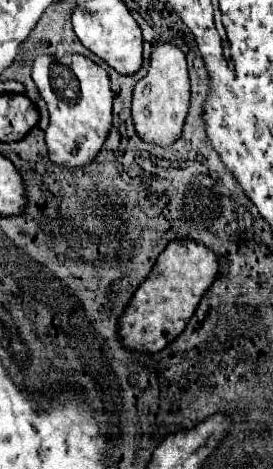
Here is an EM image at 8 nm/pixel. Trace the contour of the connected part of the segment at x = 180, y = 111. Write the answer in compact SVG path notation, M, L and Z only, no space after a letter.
M160 42L152 50L148 74L134 86L132 120L138 136L154 144L174 142L182 132L188 114L188 104L190 104L190 84L188 84L184 52L172 42Z

